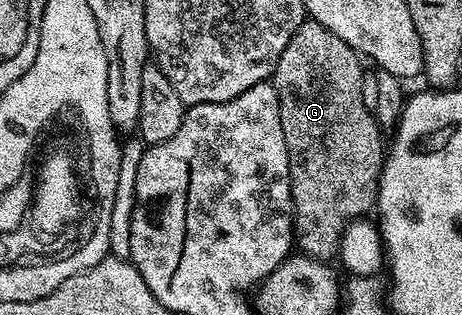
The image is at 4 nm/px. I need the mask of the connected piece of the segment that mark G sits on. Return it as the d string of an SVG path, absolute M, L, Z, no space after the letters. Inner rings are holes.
M306 20L301 23L301 26L295 32L295 36L291 36L287 48L283 48L283 56L279 56L277 68L271 75L271 81L277 87L277 95L281 97L281 123L283 124L283 136L287 144L287 152L289 153L289 187L293 193L294 213L293 237L296 249L302 255L310 258L332 259L332 254L334 257L338 253L339 247L343 242L343 239L341 239L341 229L352 218L357 218L360 214L367 213L368 210L372 211L377 200L377 184L381 176L381 167L385 165L387 150L381 147L381 134L383 134L383 130L377 124L376 113L369 110L367 105L363 104L363 92L361 91L363 68L361 68L360 61L362 62L362 59L357 51L352 50L343 40L339 40L339 36L335 36L335 32L323 28L323 24Z

